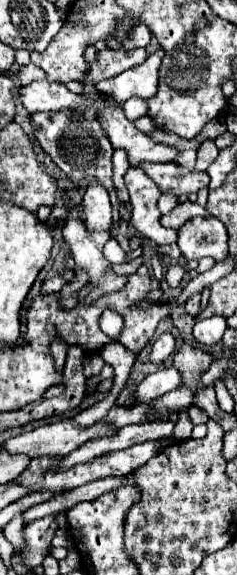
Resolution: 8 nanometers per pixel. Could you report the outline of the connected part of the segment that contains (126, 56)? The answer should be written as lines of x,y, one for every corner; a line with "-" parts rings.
105,49
97,53
97,63
89,65
89,77
83,81
85,85
95,85
101,79
113,77
125,69
137,67
147,59
145,49

